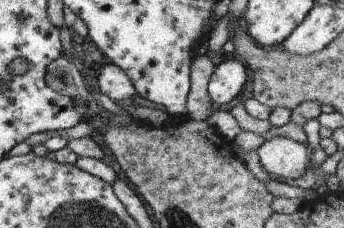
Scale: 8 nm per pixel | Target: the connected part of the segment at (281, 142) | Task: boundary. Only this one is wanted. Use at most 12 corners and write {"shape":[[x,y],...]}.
{"shape":[[285,137],[264,141],[255,153],[275,177],[299,179],[314,169],[307,141]]}

